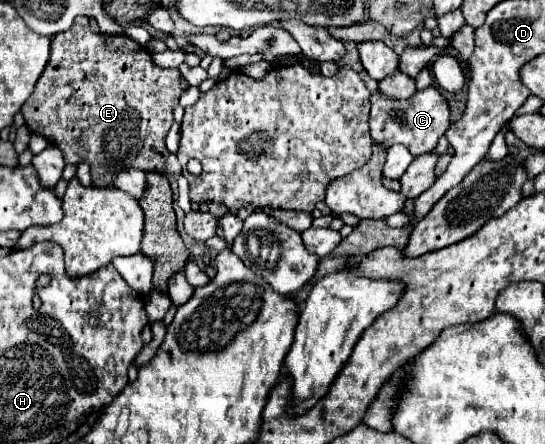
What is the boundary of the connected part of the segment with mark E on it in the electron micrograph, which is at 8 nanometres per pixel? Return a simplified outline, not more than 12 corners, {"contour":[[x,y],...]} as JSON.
{"contour":[[86,16],[52,38],[30,132],[108,186],[182,174],[180,70]]}

